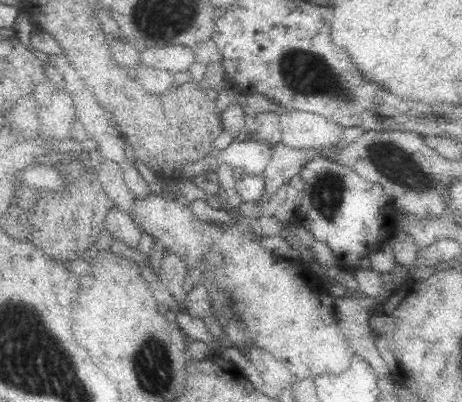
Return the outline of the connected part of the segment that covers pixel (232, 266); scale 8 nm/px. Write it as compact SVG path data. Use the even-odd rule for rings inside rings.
M150 195L147 200L134 199L134 218L142 231L158 238L167 251L177 255L189 273L196 275L210 298L212 319L220 327L226 344L245 353L247 346L268 351L296 379L314 379L320 375L340 375L352 365L352 349L337 324L334 297L327 289L322 273L296 259L277 257L262 246L261 237L252 230L249 221L235 214L232 222L203 222L196 218L188 204L181 199L166 200ZM213 249L220 257L219 264L204 260L204 253Z

